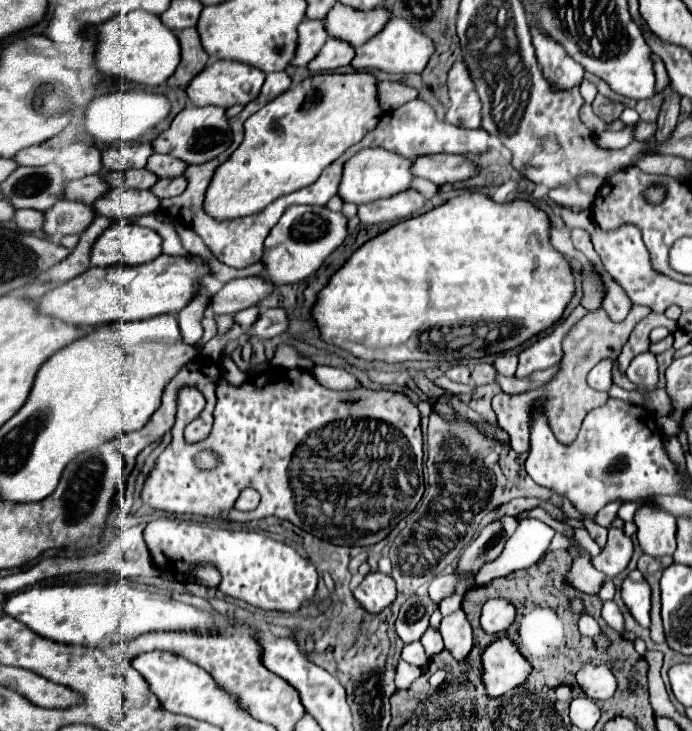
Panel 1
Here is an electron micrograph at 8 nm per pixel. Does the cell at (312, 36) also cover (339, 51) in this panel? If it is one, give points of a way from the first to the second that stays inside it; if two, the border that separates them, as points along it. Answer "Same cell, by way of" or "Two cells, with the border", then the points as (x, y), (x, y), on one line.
Two cells, with the border (307, 67), (327, 43), (328, 37)

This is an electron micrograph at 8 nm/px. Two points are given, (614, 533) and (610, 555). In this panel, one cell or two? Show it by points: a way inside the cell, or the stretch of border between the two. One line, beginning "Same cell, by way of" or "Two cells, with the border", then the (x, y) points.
Same cell, by way of (612, 545)

